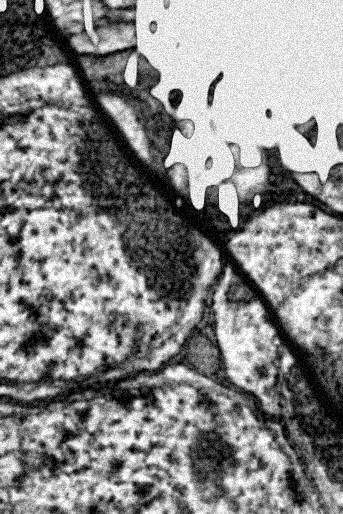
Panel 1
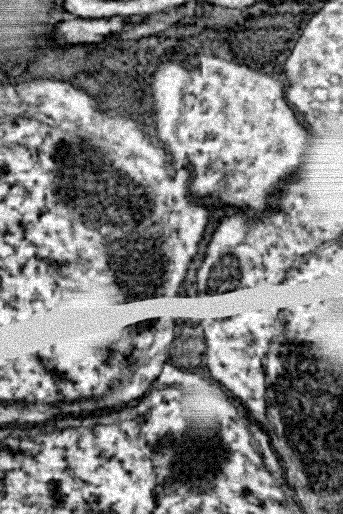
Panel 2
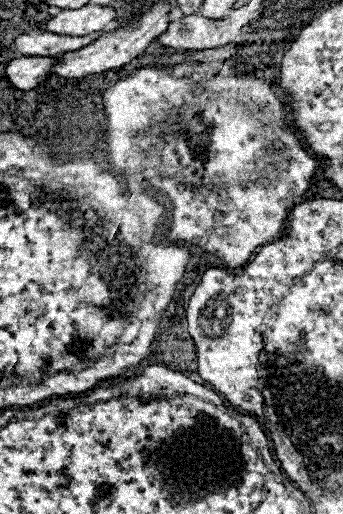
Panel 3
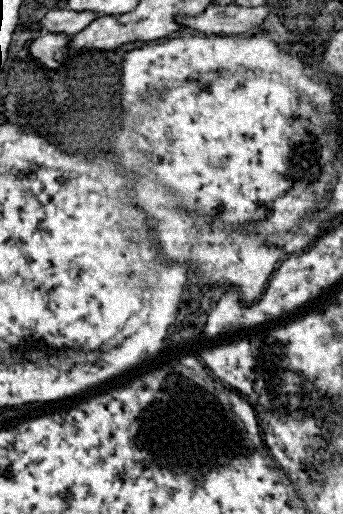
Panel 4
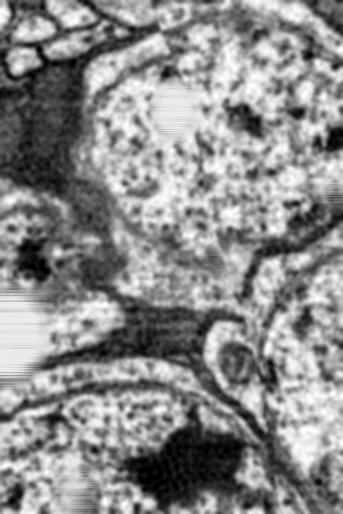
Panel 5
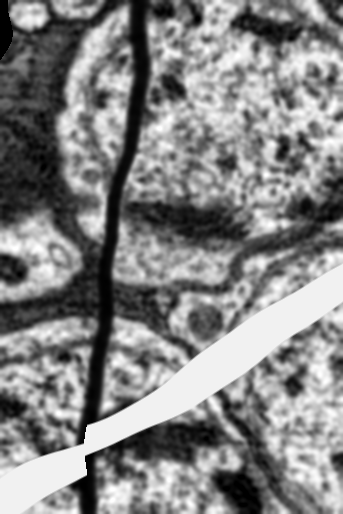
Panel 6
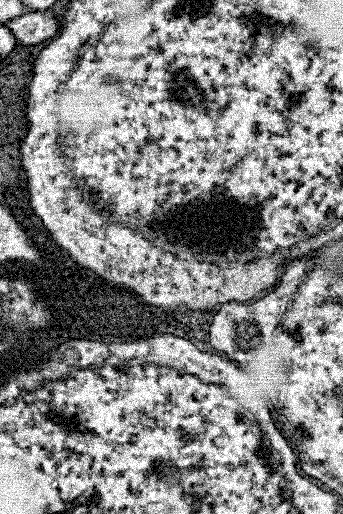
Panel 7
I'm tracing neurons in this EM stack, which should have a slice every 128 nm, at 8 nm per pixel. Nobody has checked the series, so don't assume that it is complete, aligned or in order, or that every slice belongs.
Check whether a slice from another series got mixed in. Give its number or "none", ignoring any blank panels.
none

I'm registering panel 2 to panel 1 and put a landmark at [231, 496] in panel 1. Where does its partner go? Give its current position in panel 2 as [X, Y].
[217, 503]

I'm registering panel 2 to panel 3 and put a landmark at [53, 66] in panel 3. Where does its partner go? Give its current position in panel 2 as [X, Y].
[84, 30]

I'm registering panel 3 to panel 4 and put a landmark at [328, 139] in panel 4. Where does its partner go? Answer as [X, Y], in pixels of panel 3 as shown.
[304, 128]

